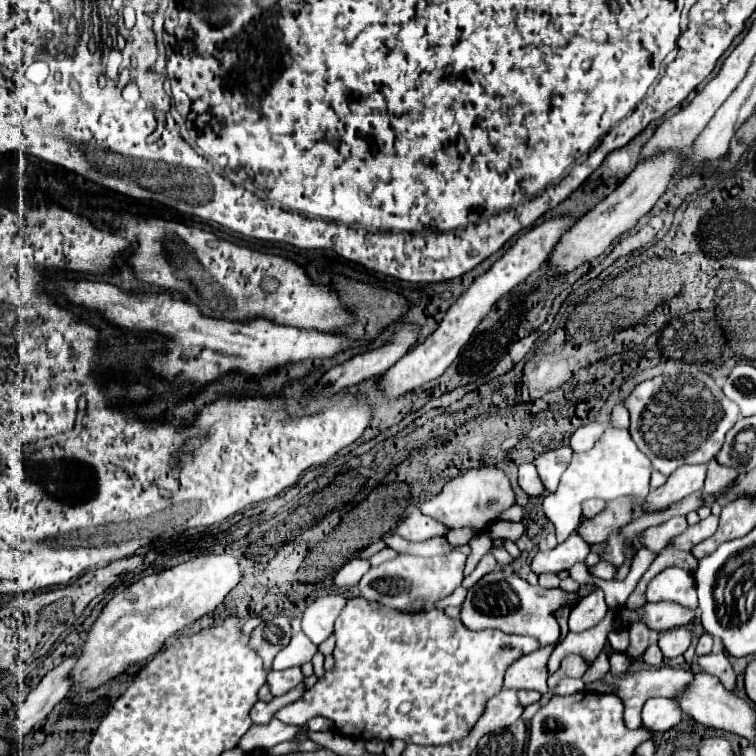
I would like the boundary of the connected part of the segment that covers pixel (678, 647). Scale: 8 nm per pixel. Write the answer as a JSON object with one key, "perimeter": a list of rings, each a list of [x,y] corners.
{"perimeter":[[[675,627],[659,635],[659,649],[663,651],[665,657],[677,657],[687,651],[693,639],[695,639],[695,633],[689,627]]]}

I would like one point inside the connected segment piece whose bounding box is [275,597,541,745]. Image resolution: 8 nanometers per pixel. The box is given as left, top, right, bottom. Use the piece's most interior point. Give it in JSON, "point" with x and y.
{"point":[423,678]}

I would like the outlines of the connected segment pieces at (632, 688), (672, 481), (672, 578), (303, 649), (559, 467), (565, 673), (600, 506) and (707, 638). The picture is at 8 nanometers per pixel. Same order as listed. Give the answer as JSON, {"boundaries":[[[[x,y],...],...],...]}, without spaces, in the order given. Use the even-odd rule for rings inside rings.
{"boundaries":[[[[649,667],[649,669],[641,669],[641,671],[625,671],[621,675],[613,675],[611,671],[607,671],[601,679],[601,683],[611,685],[613,687],[613,695],[617,695],[623,703],[625,703],[625,725],[629,729],[639,729],[641,727],[641,709],[645,705],[647,699],[651,697],[671,697],[671,693],[675,693],[675,689],[681,689],[683,685],[687,685],[687,681],[691,681],[693,671],[687,667]]],[[[683,465],[673,475],[669,475],[667,483],[649,493],[647,505],[651,511],[665,509],[667,505],[685,499],[687,495],[703,489],[703,481],[707,475],[707,465]]],[[[667,567],[649,583],[645,599],[647,602],[669,601],[695,611],[697,593],[693,575],[681,567]]],[[[295,633],[293,639],[289,641],[289,645],[275,657],[273,661],[273,671],[281,671],[281,669],[289,669],[295,665],[303,665],[307,661],[311,661],[311,657],[315,655],[317,647],[309,641],[307,635],[303,633]]],[[[559,447],[553,451],[543,453],[541,457],[537,457],[533,463],[539,471],[539,477],[543,481],[543,485],[547,485],[547,491],[555,491],[559,485],[559,477],[563,475],[563,471],[567,469],[569,461],[571,461],[571,447]]],[[[567,655],[561,661],[561,667],[549,677],[549,685],[555,685],[555,681],[559,681],[563,677],[583,677],[589,667],[591,665],[581,655]]],[[[591,499],[591,501],[585,501],[583,503],[583,515],[585,517],[595,517],[599,515],[603,509],[605,509],[605,501],[599,501],[599,499]]],[[[703,633],[703,635],[699,637],[699,641],[697,641],[697,655],[711,653],[711,651],[713,651],[713,647],[715,647],[715,641],[713,641],[713,637],[711,637],[709,633]]]]}

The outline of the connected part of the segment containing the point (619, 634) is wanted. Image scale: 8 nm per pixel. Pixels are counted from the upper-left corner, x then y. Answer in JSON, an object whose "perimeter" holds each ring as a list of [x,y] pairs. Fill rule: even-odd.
{"perimeter":[[[615,629],[609,633],[609,643],[613,651],[625,653],[629,649],[629,631],[627,629]]]}

